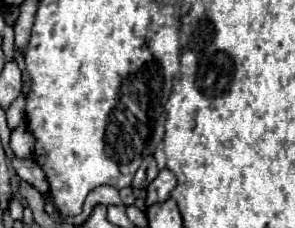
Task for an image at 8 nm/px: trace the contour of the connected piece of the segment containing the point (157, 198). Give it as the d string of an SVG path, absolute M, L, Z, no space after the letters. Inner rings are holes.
M162 169L158 177L148 185L148 195L146 195L146 205L156 205L164 203L170 199L170 191L176 187L176 177L170 169Z

